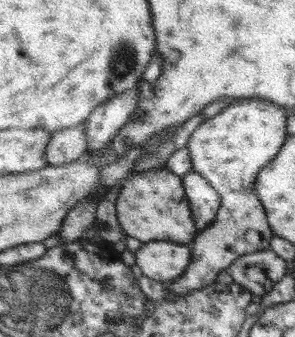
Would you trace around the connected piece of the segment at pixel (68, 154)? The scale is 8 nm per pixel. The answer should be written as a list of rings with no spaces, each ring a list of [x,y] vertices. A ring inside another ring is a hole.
[[[85,124],[60,130],[52,135],[48,147],[46,147],[46,162],[48,162],[48,167],[74,164],[86,155],[89,148]]]

